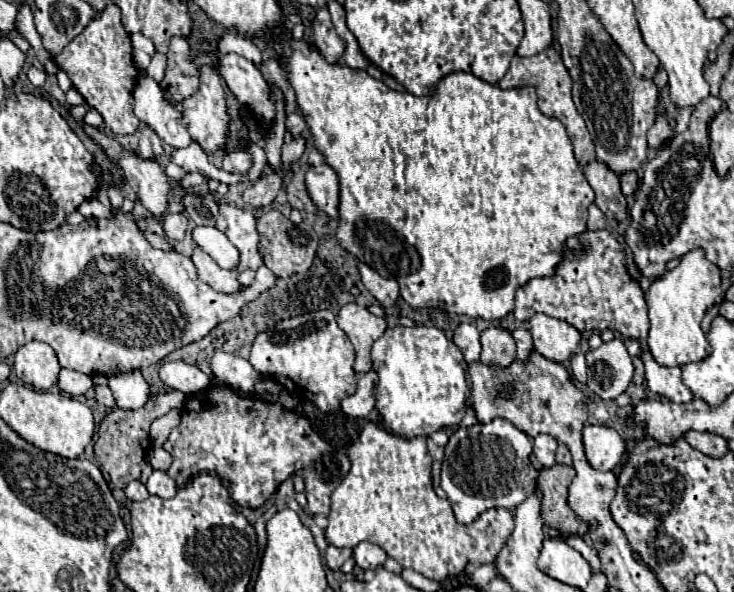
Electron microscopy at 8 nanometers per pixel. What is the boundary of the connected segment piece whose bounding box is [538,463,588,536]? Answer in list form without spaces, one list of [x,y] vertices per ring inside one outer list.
[[[556,463],[554,467],[540,469],[538,489],[542,491],[542,519],[546,527],[583,536],[588,525],[568,505],[568,485],[576,471],[568,465]]]

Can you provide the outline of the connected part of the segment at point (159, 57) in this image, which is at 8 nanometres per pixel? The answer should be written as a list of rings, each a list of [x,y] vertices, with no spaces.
[[[156,53],[156,55],[152,57],[150,67],[148,67],[148,75],[150,75],[156,83],[160,83],[160,81],[164,79],[164,71],[166,71],[166,55],[164,55],[164,53]]]

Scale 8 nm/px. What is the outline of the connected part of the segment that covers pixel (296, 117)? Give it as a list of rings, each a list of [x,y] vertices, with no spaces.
[[[288,113],[288,117],[286,117],[286,131],[292,137],[300,137],[304,129],[306,129],[306,123],[304,123],[302,115],[300,113]]]

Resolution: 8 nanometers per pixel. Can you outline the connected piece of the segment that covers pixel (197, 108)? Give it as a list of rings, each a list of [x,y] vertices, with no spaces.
[[[202,65],[200,69],[200,89],[192,95],[186,97],[182,101],[184,109],[182,109],[182,123],[188,129],[192,141],[196,141],[206,155],[224,149],[224,143],[228,139],[228,125],[230,125],[230,115],[226,109],[226,93],[224,93],[224,85],[220,79],[220,73],[216,67],[210,65]]]

